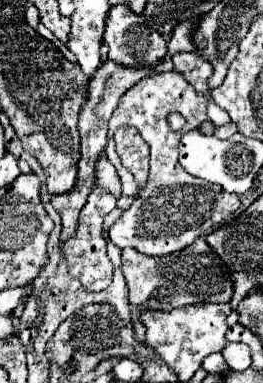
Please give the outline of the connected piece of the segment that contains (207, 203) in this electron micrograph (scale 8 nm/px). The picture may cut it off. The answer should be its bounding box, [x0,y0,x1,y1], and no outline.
[105,72,241,256]

